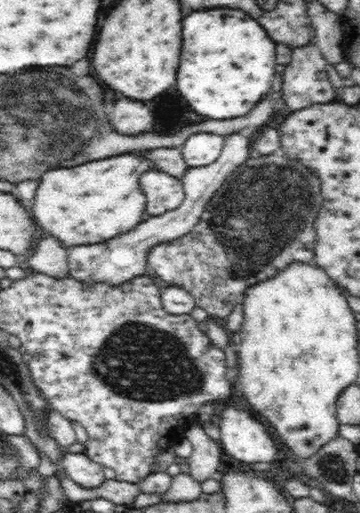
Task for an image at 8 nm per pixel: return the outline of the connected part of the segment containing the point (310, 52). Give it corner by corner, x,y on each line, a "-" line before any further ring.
315,42
292,50
291,63
285,67
281,77
281,93
283,107
297,111
313,104
336,101
336,93
329,82
324,55

